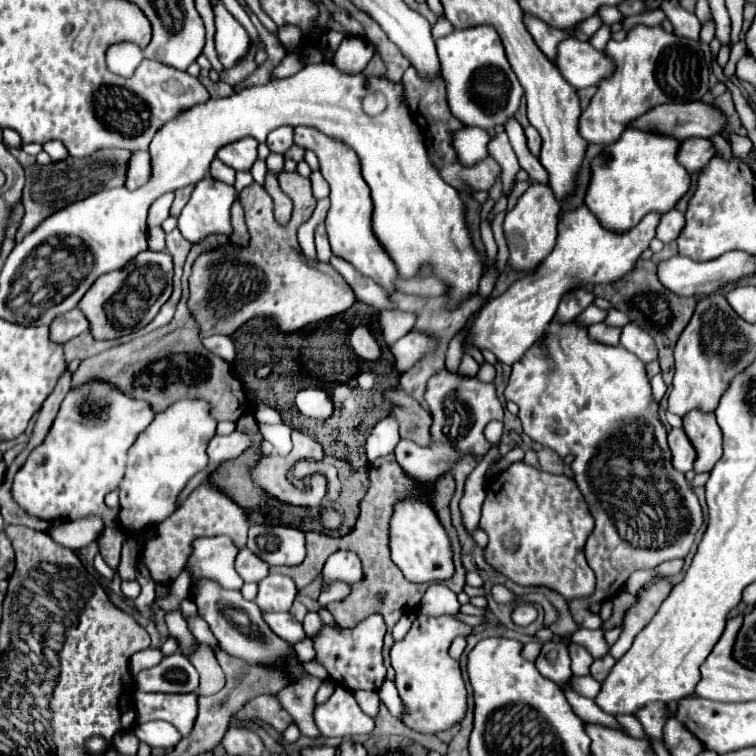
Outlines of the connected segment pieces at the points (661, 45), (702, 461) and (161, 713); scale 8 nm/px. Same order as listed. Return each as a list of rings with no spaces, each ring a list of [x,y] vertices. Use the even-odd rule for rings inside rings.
[[[634,26],[624,40],[610,40],[606,56],[612,58],[616,70],[598,84],[598,92],[580,116],[580,136],[588,142],[610,144],[620,138],[626,124],[638,114],[642,116],[656,104],[692,102],[708,92],[708,64],[700,44],[676,34],[668,34],[662,26]]]
[[[690,410],[682,420],[684,420],[684,432],[698,452],[694,470],[710,472],[710,468],[722,456],[722,434],[716,424],[714,412]]]
[[[136,692],[136,720],[166,720],[180,736],[188,736],[198,714],[198,696],[188,694],[144,694]]]

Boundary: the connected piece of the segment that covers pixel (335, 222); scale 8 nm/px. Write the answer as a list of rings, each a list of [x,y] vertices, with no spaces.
[[[296,126],[294,128],[294,144],[302,146],[304,150],[312,150],[318,160],[320,160],[320,172],[330,184],[330,210],[326,216],[326,232],[330,238],[332,254],[338,258],[344,258],[350,262],[358,272],[364,276],[372,278],[376,284],[386,288],[388,294],[396,292],[396,278],[400,278],[396,264],[392,262],[390,254],[386,248],[382,248],[380,240],[376,238],[372,230],[372,198],[370,198],[370,188],[364,182],[360,174],[360,162],[354,150],[346,148],[344,144],[338,144],[318,132],[316,128],[306,128],[306,126]]]

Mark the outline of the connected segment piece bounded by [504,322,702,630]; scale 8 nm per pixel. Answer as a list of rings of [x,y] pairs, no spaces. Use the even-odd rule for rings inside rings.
[[[552,322],[546,332],[544,346],[532,346],[526,356],[512,364],[504,396],[506,400],[518,404],[518,418],[532,440],[550,446],[560,456],[574,456],[574,480],[578,482],[596,522],[586,542],[586,560],[596,574],[596,590],[590,600],[582,598],[568,604],[574,620],[582,628],[600,628],[602,620],[598,614],[590,612],[590,606],[616,596],[634,570],[654,568],[664,560],[684,558],[694,544],[698,528],[702,526],[698,496],[684,474],[670,462],[666,428],[658,418],[658,402],[652,398],[646,368],[622,346],[604,346],[590,340],[586,328],[578,324]]]

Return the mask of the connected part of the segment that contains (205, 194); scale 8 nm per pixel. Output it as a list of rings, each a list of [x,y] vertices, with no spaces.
[[[204,176],[178,218],[178,230],[190,242],[198,242],[208,234],[230,234],[230,206],[234,198],[234,186]]]

